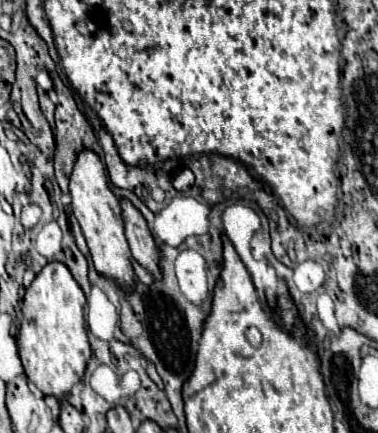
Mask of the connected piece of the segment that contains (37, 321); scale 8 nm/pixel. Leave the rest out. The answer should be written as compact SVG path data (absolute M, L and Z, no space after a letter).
M48 262L26 288L22 298L22 318L16 336L24 372L42 394L62 398L84 376L90 358L90 344L84 320L86 296L62 262Z

